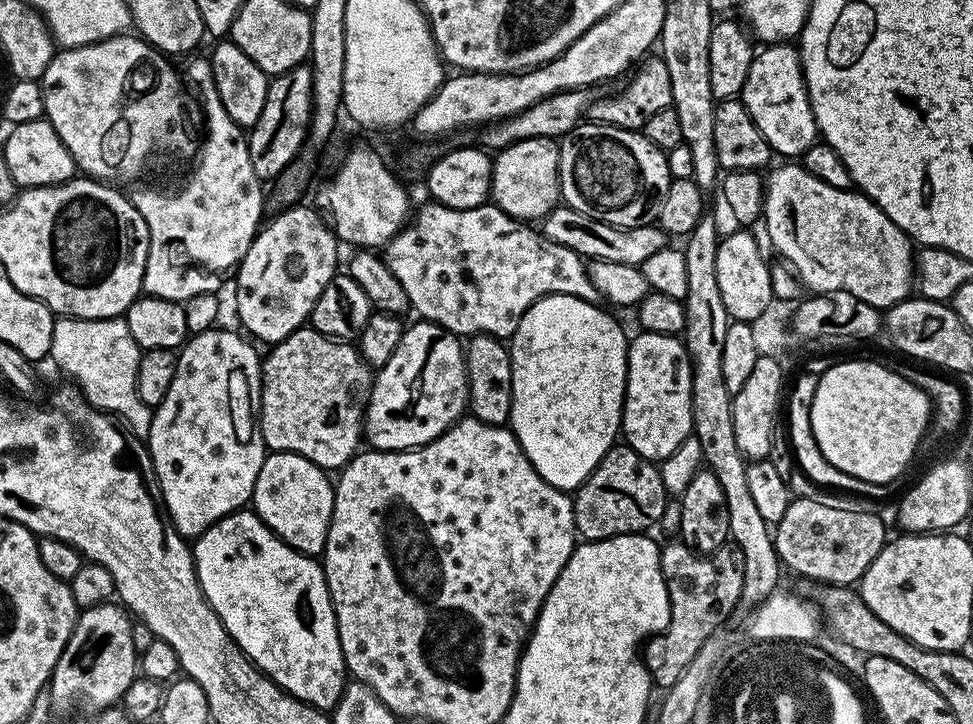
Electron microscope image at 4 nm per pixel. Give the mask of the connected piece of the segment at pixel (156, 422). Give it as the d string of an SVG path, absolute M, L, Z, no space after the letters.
M217 326L210 329L209 332L195 333L179 349L178 370L174 370L174 383L171 384L166 398L162 398L162 402L153 411L152 425L146 437L146 447L149 456L152 458L152 468L156 471L158 495L162 501L162 507L170 523L185 538L195 538L202 535L207 528L214 526L218 521L226 518L232 512L241 511L251 501L254 482L258 478L258 470L262 470L262 462L266 455L264 439L258 427L258 408L254 403L260 390L260 365L262 363L262 356L261 353L258 354L252 349L253 341L251 339L245 338L239 331L236 332L227 332L223 326Z

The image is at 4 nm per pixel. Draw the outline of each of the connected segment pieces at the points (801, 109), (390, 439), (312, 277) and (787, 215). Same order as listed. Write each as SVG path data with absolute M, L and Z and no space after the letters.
M781 42L761 47L753 55L750 74L746 74L746 86L742 93L742 99L750 118L754 118L754 126L762 130L762 138L772 148L773 153L784 155L784 158L803 157L805 150L811 144L817 143L818 133L814 122L814 110L810 106L808 91L804 85L804 71L800 65L799 51L791 43Z
M409 323L405 327L390 362L375 373L368 407L364 410L363 439L367 443L369 440L372 443L369 445L381 452L402 452L430 443L461 419L468 408L468 371L461 337L437 324L416 323L420 324Z
M285 207L280 210L284 212L269 219L252 239L250 250L246 250L234 272L239 327L249 337L265 340L268 346L281 344L291 332L309 323L314 302L338 272L338 241L332 229L315 207L300 207Z
M784 162L781 168L774 168L766 176L762 225L768 231L769 242L781 256L777 257L790 265L809 293L849 292L881 310L913 295L916 274L913 241L874 201L859 190L826 186L822 178L814 178L814 174L796 162Z

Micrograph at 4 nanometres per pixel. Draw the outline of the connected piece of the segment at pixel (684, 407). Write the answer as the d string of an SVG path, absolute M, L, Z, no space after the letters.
M640 332L636 334L636 337L633 335L628 345L628 381L624 391L622 421L622 436L628 447L653 462L659 462L670 454L674 454L674 450L678 450L680 443L692 435L691 393L692 363L683 339L680 336L650 334L649 332Z

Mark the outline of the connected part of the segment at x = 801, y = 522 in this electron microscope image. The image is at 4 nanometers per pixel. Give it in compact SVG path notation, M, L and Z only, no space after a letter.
M797 495L786 506L786 514L774 525L776 552L780 555L780 563L785 569L797 572L808 580L816 580L817 585L838 584L841 586L855 585L866 574L870 562L878 558L884 549L886 535L884 524L872 512L863 512L863 507L839 508L836 504L827 504L824 500L811 500L808 496Z

